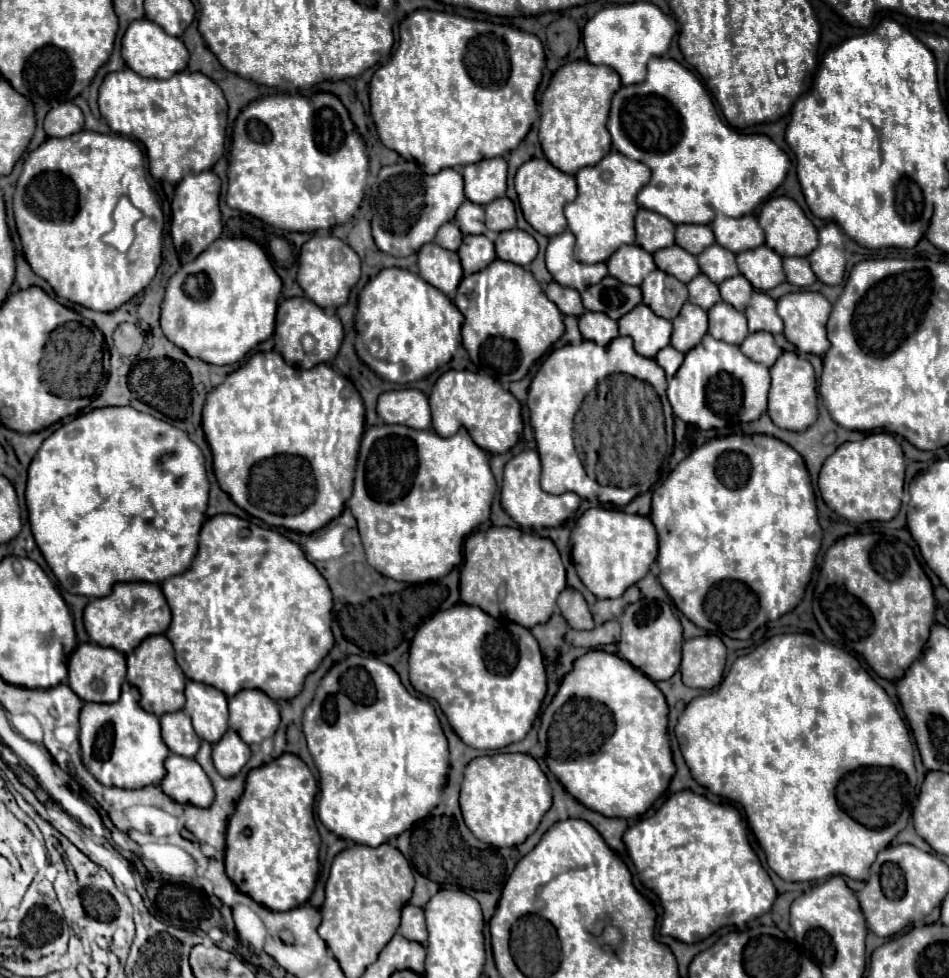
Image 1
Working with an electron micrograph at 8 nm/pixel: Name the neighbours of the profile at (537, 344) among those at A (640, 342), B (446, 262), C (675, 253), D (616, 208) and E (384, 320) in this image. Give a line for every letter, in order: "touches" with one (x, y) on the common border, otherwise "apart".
A: apart
B: touches (458, 285)
C: apart
D: apart
E: touches (461, 325)

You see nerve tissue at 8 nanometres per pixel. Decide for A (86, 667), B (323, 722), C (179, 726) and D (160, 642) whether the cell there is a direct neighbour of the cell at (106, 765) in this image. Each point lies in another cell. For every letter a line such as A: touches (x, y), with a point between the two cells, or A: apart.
A: touches (108, 702)
B: apart
C: touches (161, 736)
D: touches (140, 698)

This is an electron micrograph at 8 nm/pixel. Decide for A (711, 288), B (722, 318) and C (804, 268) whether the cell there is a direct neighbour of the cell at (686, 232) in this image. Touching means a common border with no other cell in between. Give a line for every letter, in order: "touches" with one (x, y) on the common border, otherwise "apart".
A: apart
B: apart
C: apart

